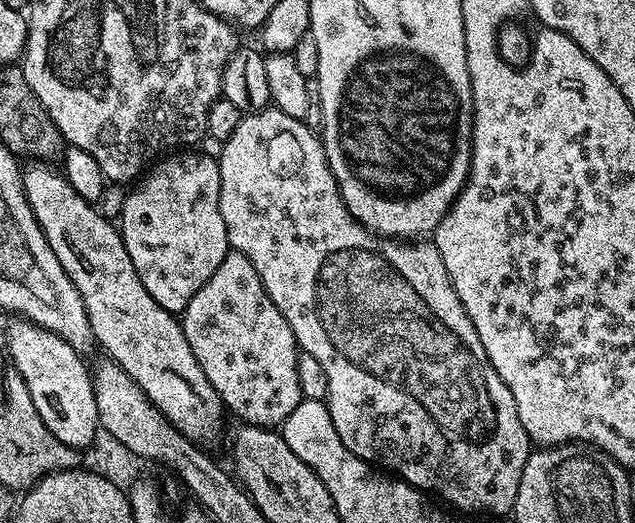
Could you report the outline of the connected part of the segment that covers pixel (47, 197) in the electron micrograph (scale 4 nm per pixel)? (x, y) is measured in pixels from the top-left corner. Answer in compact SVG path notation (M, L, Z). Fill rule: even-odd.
M31 163L31 166L22 170L23 190L27 196L27 201L31 204L33 215L37 219L37 223L41 227L41 231L45 235L45 239L49 243L49 247L53 247L53 255L57 255L57 263L61 263L61 267L65 267L65 271L71 277L71 282L77 287L77 291L81 295L81 299L85 303L85 311L89 315L89 327L93 331L98 348L103 348L108 358L116 361L120 367L131 376L135 382L141 387L141 391L145 391L145 395L157 408L164 413L171 421L171 424L191 441L196 443L207 443L203 441L211 441L219 433L219 428L223 425L223 413L225 414L225 406L223 400L220 399L217 391L213 387L213 383L209 383L209 379L205 375L205 371L201 367L201 363L197 363L197 355L193 355L193 347L189 347L189 339L185 339L183 327L180 318L174 313L165 311L165 307L161 307L161 303L157 303L157 299L153 299L153 295L149 295L149 291L145 291L145 283L141 283L141 275L137 275L137 267L133 267L133 259L129 259L129 251L125 251L125 243L123 242L122 232L110 220L107 220L100 210L94 204L85 199L81 199L81 195L77 195L77 191L73 191L73 187L68 183L66 177L58 168L52 167L47 163Z

